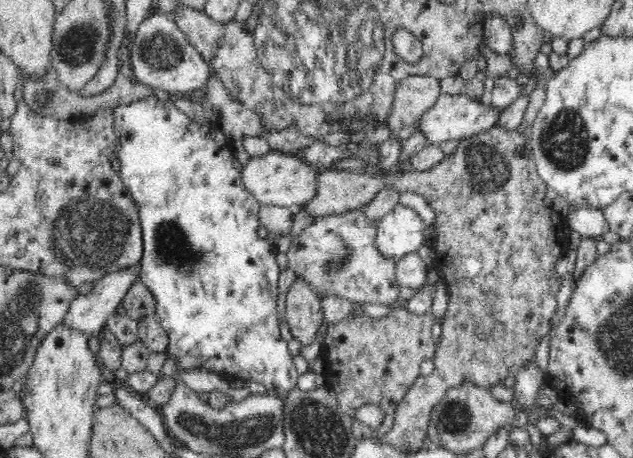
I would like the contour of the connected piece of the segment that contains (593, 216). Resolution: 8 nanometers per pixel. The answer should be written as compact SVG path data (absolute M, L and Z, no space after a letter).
M574 207L565 219L570 230L577 231L581 237L601 240L604 235L610 234L603 209Z

